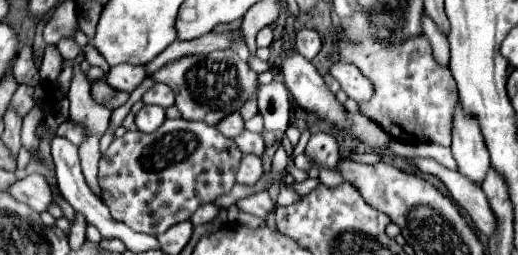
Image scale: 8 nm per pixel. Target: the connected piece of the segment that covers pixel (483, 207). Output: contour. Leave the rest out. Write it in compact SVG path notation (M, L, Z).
M414 157L414 159L408 159L408 163L422 173L430 173L430 175L438 177L450 191L452 201L468 213L468 217L472 219L474 227L480 233L490 235L490 231L494 231L494 213L490 211L488 199L480 187L472 185L464 175L460 175L458 171L446 169L444 165L440 165L438 161L434 161L430 157L426 157L426 159Z

